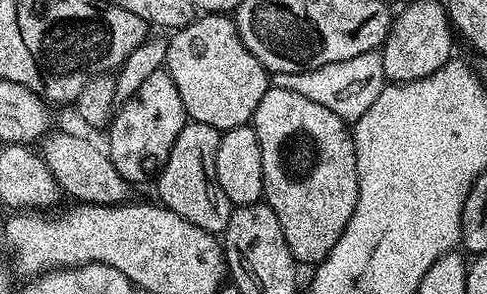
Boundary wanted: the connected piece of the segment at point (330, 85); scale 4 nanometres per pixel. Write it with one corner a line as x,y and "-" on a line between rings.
378,51
360,53
360,57
352,57
343,63
324,65
320,69
301,71
300,73
288,73
287,75
274,75
273,86
280,89
288,89
308,97
308,101
316,101
316,105
324,105
324,109
332,109
336,117
347,121
357,121
380,97
383,87
388,80
384,73
382,56

